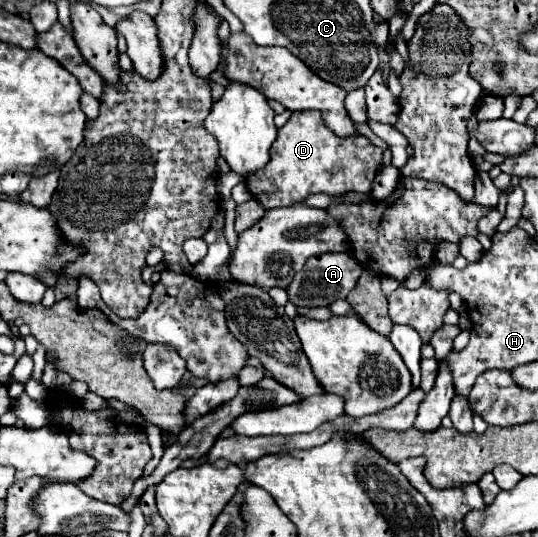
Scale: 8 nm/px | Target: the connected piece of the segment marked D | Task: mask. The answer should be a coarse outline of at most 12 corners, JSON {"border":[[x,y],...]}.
{"border":[[293,112],[247,180],[267,210],[369,192],[383,150]]}

